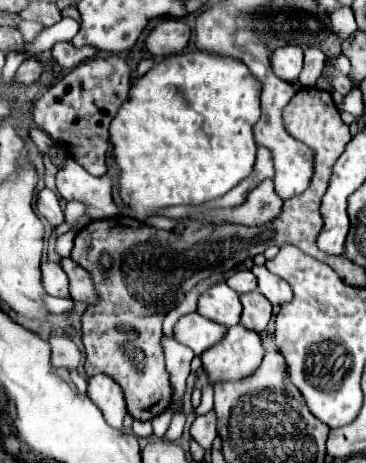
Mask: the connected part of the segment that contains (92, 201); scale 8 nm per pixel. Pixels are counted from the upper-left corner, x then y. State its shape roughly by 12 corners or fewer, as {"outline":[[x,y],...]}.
{"outline":[[108,155],[108,173],[92,177],[68,157],[56,173],[66,201],[84,203],[90,221],[116,217],[112,179],[118,167]]}

